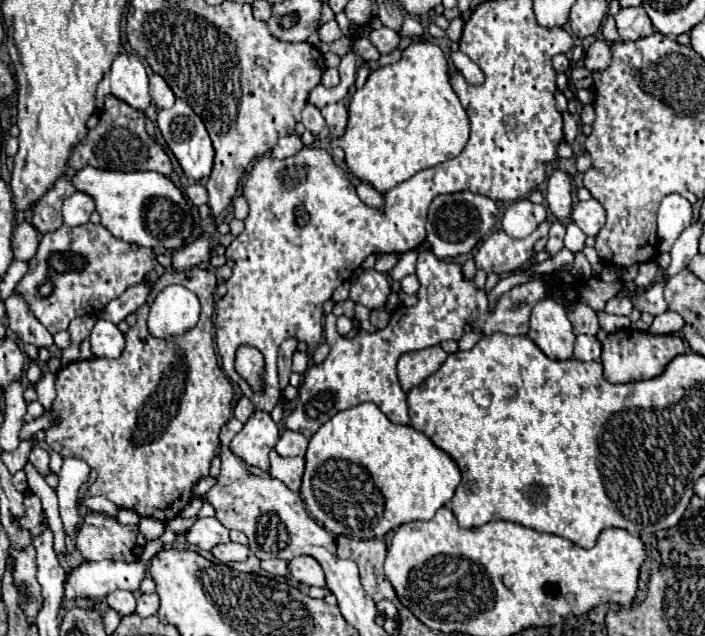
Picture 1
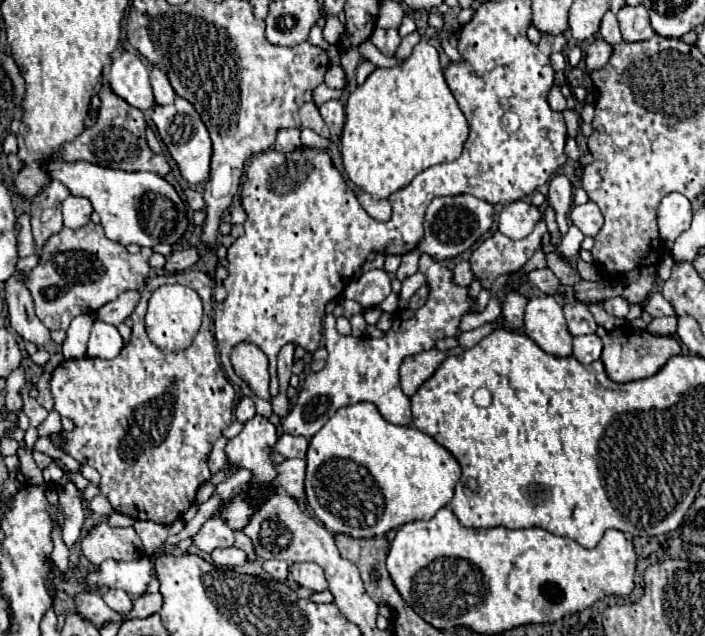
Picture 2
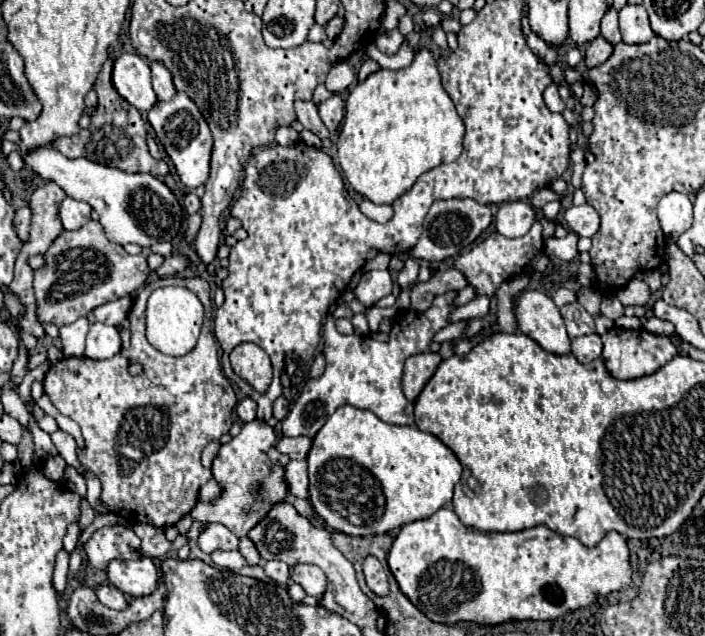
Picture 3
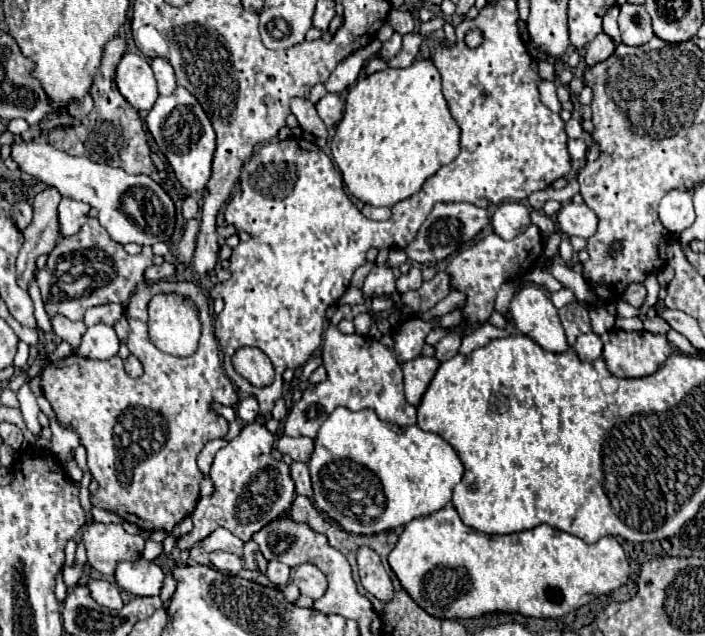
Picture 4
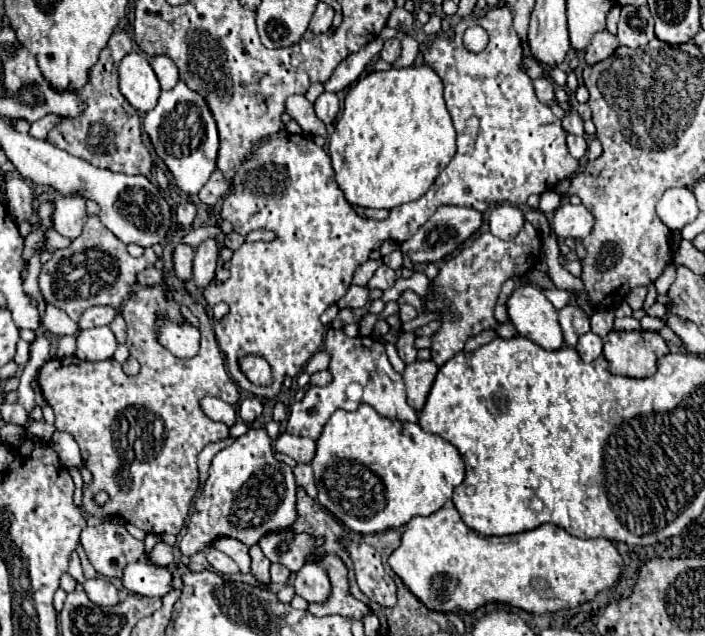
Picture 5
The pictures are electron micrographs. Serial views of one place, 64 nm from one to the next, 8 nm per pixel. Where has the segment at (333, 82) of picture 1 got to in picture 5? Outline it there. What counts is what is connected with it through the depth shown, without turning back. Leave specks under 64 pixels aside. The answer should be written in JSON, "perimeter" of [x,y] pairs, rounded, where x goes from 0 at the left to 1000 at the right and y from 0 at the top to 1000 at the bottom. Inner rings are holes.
{"perimeter":[[[533,60],[533,63],[522,66],[511,82],[502,82],[499,88],[488,91],[479,101],[477,113],[468,119],[468,126],[460,132],[460,138],[465,145],[482,145],[482,142],[494,138],[496,132],[502,132],[511,123],[511,116],[516,113],[519,101],[528,91],[533,91],[539,85],[539,79],[542,79],[542,60]]]}

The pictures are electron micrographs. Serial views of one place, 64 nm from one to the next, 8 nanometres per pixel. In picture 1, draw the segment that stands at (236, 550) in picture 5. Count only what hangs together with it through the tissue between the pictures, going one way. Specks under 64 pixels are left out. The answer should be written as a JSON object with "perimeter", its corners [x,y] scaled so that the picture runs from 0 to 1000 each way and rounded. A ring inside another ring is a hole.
{"perimeter":[[[281,814],[264,833],[267,855],[275,855],[287,865],[301,865],[306,855],[318,855],[326,849],[323,830],[318,830],[306,814]]]}

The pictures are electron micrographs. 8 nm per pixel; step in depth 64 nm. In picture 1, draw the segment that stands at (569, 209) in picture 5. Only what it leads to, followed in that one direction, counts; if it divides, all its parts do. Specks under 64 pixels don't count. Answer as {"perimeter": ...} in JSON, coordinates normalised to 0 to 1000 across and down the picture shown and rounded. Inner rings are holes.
{"perimeter":[[[843,311],[831,314],[831,318],[820,318],[811,327],[811,346],[814,352],[834,371],[845,371],[851,365],[851,358],[860,352],[860,333],[854,327],[854,321]]]}

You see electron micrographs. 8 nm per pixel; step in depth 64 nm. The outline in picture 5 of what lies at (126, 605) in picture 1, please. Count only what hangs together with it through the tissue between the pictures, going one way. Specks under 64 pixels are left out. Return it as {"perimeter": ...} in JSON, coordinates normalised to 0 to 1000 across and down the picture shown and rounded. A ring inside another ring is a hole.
{"perimeter":[[[150,909],[122,912],[119,915],[119,931],[139,953],[165,953],[167,950],[167,928]]]}

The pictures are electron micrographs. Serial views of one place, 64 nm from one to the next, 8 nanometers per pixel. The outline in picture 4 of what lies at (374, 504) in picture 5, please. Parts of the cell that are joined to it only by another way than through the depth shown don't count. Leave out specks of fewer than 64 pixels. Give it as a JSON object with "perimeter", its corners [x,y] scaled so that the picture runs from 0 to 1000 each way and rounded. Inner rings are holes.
{"perimeter":[[[488,638],[477,642],[454,670],[437,736],[445,767],[445,796],[471,814],[485,833],[522,843],[576,827],[587,814],[607,811],[630,799],[630,792],[641,783],[644,764],[658,745],[650,714],[621,682],[601,679],[593,670],[562,670],[542,664],[530,645],[499,648]]]}

